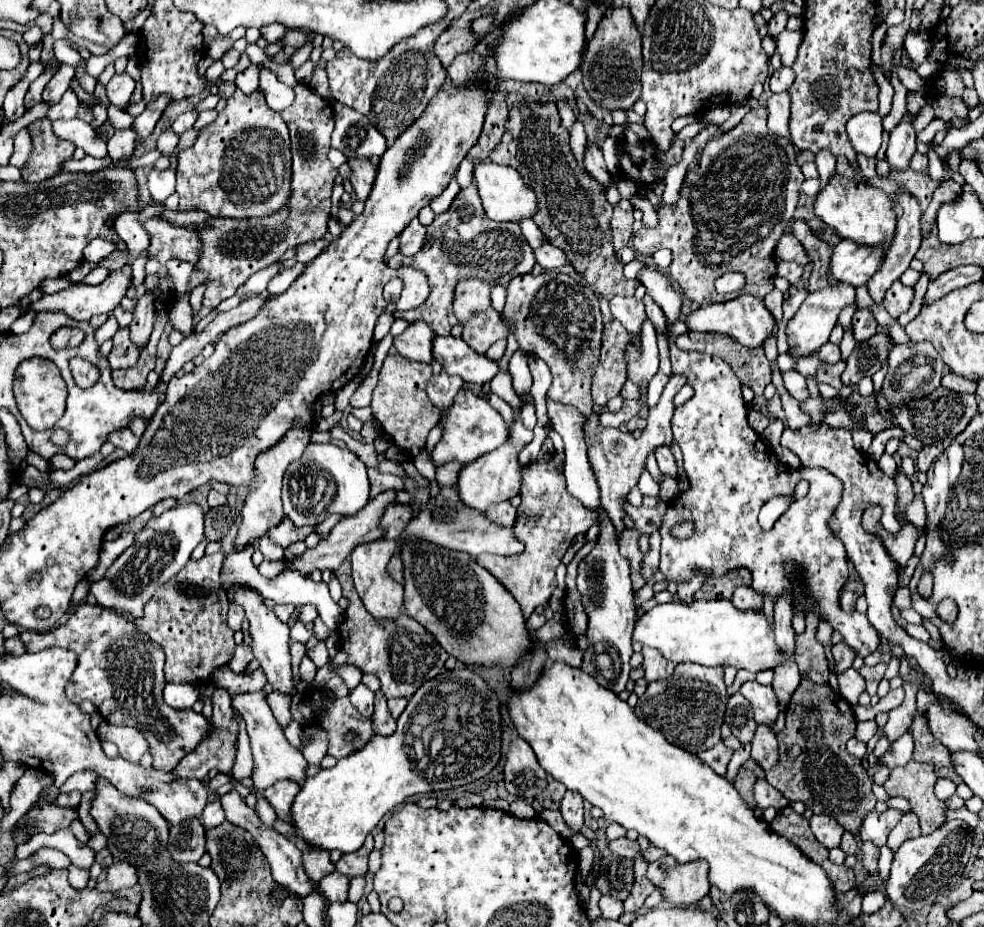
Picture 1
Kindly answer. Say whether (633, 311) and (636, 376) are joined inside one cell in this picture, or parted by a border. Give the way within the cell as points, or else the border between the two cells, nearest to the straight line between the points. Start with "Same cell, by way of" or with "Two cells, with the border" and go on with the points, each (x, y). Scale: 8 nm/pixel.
Two cells, with the border (627, 366), (641, 358), (641, 354), (643, 351), (641, 330), (643, 324), (648, 319)

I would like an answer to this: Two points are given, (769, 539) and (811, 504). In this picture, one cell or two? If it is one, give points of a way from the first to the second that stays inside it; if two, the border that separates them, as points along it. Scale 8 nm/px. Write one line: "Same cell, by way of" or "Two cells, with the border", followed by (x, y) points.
Same cell, by way of (793, 524)

